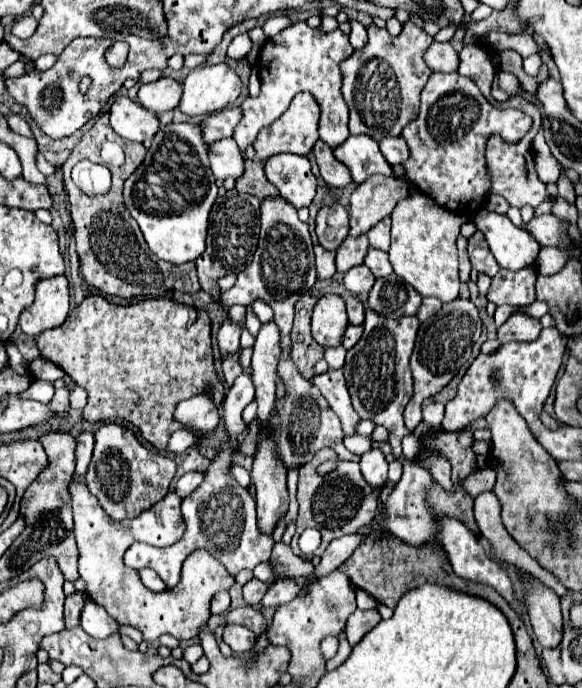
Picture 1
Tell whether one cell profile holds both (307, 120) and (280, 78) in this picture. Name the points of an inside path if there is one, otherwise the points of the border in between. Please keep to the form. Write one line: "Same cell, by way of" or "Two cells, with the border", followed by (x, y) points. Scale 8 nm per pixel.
Two cells, with the border (265, 127), (279, 119), (299, 93), (309, 92), (320, 107), (320, 120), (318, 120), (319, 140)

